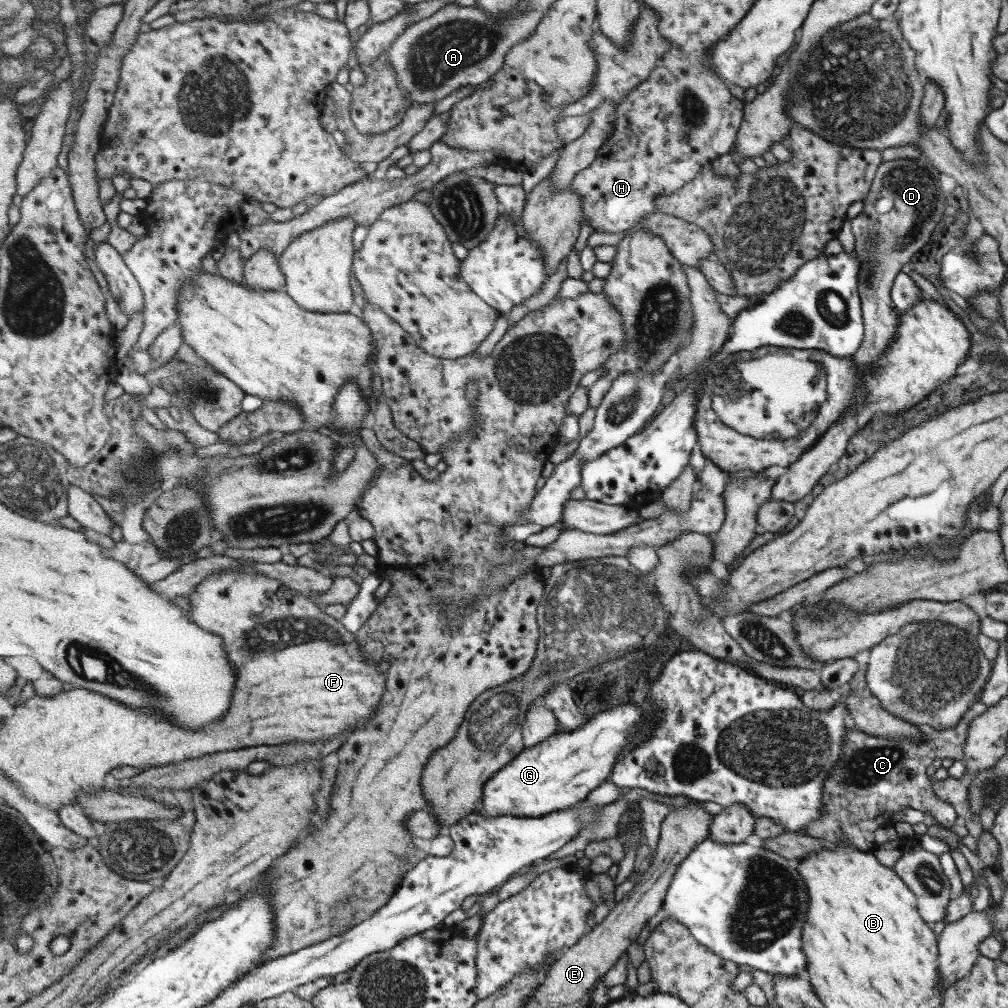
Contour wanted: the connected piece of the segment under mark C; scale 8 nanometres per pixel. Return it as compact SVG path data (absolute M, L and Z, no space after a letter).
M975 701L962 714L959 722L955 723L953 728L939 730L927 725L917 725L916 729L920 732L918 741L914 741L909 737L883 738L861 732L853 726L848 727L842 740L844 743L842 744L841 753L839 753L839 760L833 764L833 770L827 772L827 778L823 780L823 812L821 812L821 818L813 820L805 828L805 835L822 840L826 844L849 841L856 849L868 851L875 847L875 831L882 827L893 826L894 822L891 820L893 815L903 811L904 808L914 808L922 814L929 812L933 816L937 827L951 830L955 823L959 822L957 814L950 804L935 797L932 790L932 780L927 778L926 770L937 759L941 759L945 764L954 760L963 760L963 743L965 742L967 725L975 718L975 715L981 714L986 708L987 706L981 701Z

